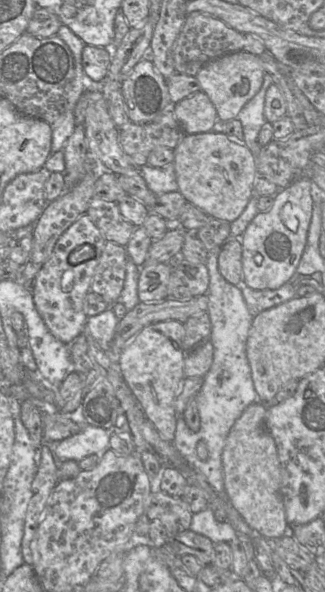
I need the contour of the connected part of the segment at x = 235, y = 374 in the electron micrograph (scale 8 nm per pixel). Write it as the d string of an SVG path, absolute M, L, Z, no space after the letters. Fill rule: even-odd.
M216 247L208 251L205 264L209 274L207 313L211 323L213 361L197 394L200 428L196 432L192 431L183 415L178 416L173 444L188 466L205 476L207 482L223 500L224 506L229 508L233 505L224 488L222 464L225 442L235 421L248 406L258 401L258 395L253 385L246 354L246 343L254 314L249 310L239 287L230 284L221 276L218 269L220 250L221 247ZM198 442L204 442L208 450L208 458L204 461L200 460L196 453Z

